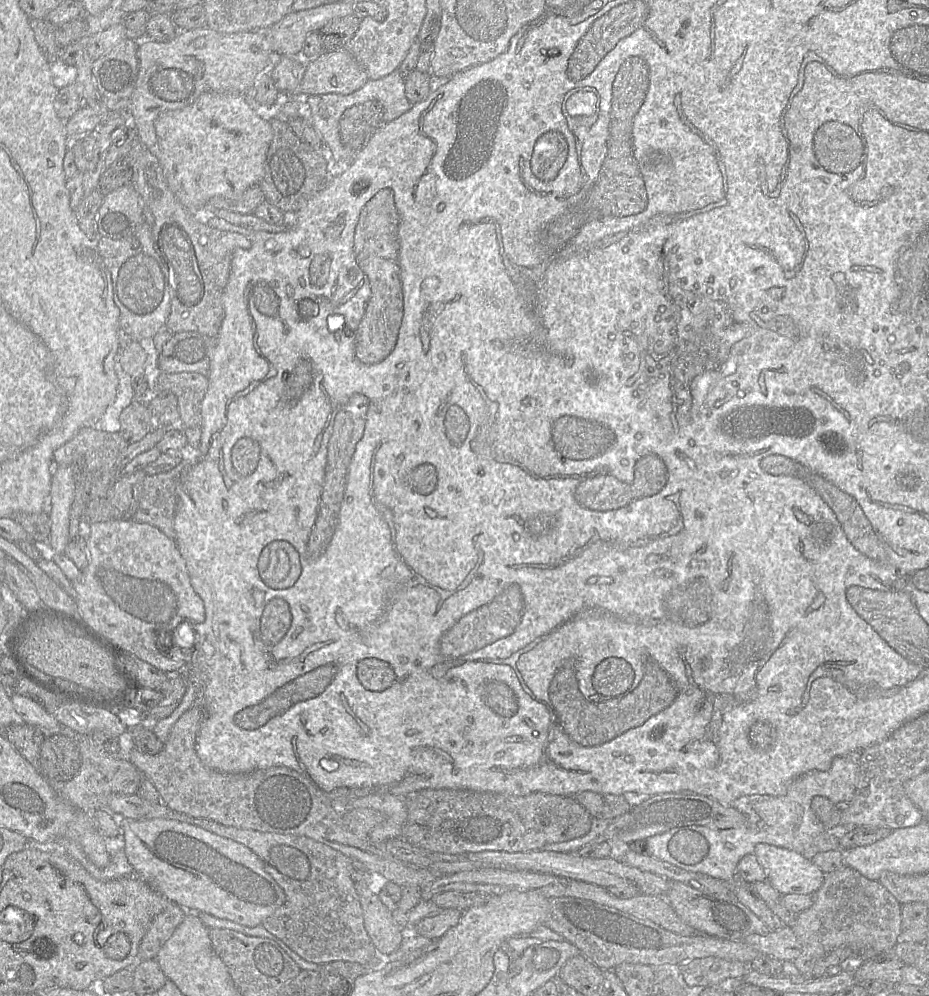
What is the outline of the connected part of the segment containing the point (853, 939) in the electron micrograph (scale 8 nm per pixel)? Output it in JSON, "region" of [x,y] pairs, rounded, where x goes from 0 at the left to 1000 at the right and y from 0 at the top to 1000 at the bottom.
{"region":[[[909,869],[887,879],[885,890],[876,897],[875,908],[858,918],[851,932],[862,948],[862,957],[854,967],[864,982],[876,982],[874,976],[879,965],[889,957],[905,950],[917,952],[922,958],[921,962],[928,962],[930,965],[948,957],[959,956],[970,944],[971,909],[945,884],[936,884],[921,872]]]}

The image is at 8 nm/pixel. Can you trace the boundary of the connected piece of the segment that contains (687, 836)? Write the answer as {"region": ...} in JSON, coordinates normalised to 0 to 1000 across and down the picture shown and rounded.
{"region":[[[924,758],[899,760],[892,773],[872,774],[859,779],[851,785],[844,798],[820,798],[820,800],[815,800],[815,803],[809,807],[812,814],[808,813],[808,809],[802,812],[802,818],[805,822],[802,829],[787,832],[773,832],[761,829],[729,830],[696,841],[696,858],[737,874],[755,877],[786,886],[791,879],[794,865],[802,858],[811,857],[813,849],[817,846],[825,846],[858,855],[871,863],[882,855],[902,853],[904,852],[903,836],[888,832],[873,813],[872,806],[877,799],[890,800],[903,810],[915,806],[921,793]]]}

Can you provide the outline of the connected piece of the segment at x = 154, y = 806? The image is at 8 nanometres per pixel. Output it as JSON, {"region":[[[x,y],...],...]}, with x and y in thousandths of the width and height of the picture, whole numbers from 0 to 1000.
{"region":[[[147,797],[121,799],[116,805],[116,813],[121,817],[130,817],[135,821],[143,823],[173,821],[199,825],[265,849],[281,862],[285,874],[304,892],[308,901],[306,908],[283,924],[281,929],[332,966],[341,968],[358,965],[382,966],[397,973],[406,954],[392,931],[391,915],[378,882],[380,864],[367,855],[328,839],[257,832],[225,822],[206,820],[183,812],[174,804],[173,806],[163,806],[151,801]]]}

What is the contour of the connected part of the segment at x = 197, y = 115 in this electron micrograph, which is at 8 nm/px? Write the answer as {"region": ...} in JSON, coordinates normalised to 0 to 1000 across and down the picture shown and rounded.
{"region":[[[221,92],[216,94],[211,101],[194,110],[179,111],[173,113],[167,121],[167,130],[170,138],[168,147],[168,157],[174,167],[175,175],[180,181],[182,189],[207,215],[219,220],[222,214],[223,203],[231,197],[242,197],[247,199],[257,198],[266,190],[272,187],[279,187],[285,175],[285,164],[291,145],[294,140],[294,131],[290,120],[279,115],[273,105],[264,97],[256,94],[245,94],[236,92]]]}

